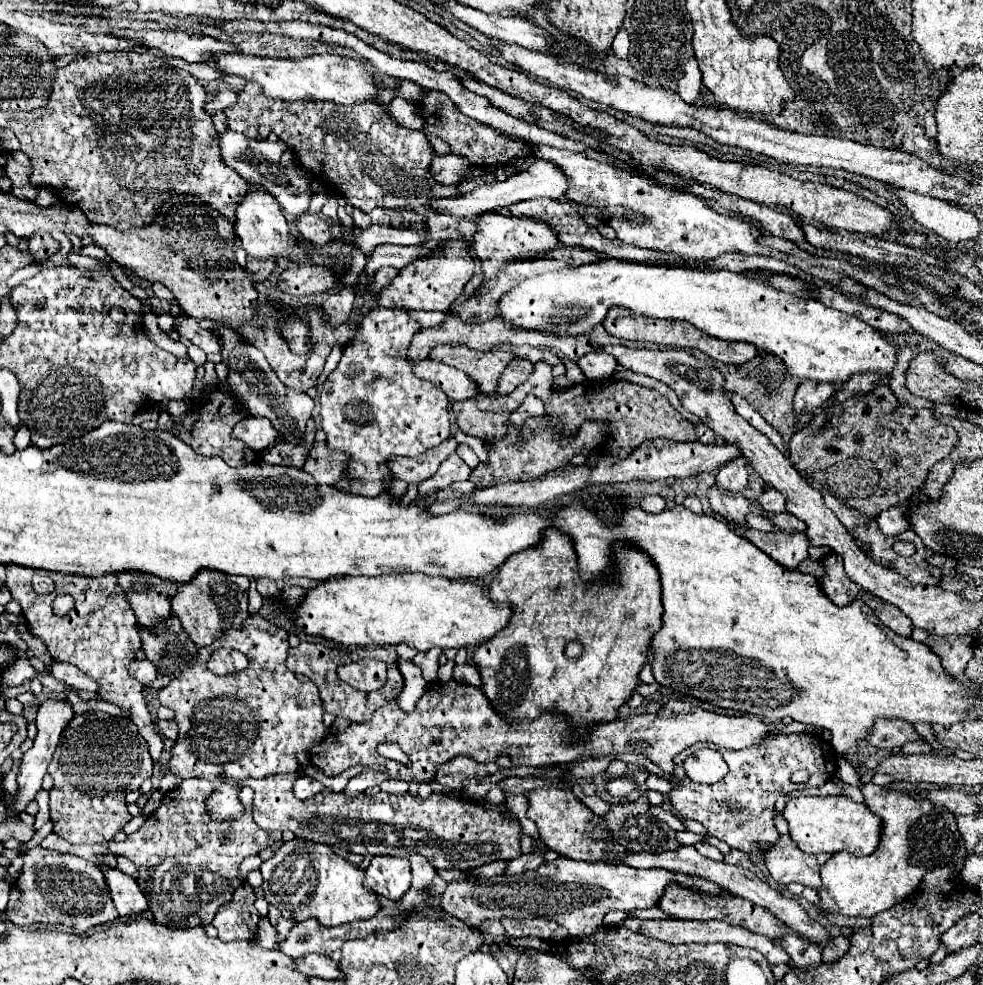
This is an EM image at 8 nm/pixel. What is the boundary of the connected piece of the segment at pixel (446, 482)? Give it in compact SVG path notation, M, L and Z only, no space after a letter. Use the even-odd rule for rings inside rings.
M452 454L440 468L438 468L438 474L426 482L420 484L420 494L426 494L426 492L434 492L434 490L442 490L442 488L448 488L450 484L454 482L462 482L462 480L468 480L470 476L470 468L460 460L458 454Z

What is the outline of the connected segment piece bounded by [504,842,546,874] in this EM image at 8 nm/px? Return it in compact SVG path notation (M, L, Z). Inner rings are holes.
M538 842L538 844L534 846L534 852L532 852L532 854L522 854L522 856L518 856L516 860L508 862L506 868L504 868L504 874L522 874L522 872L526 872L526 870L536 870L536 868L542 864L542 860L544 860L544 854L542 854L538 848L546 850L544 844Z

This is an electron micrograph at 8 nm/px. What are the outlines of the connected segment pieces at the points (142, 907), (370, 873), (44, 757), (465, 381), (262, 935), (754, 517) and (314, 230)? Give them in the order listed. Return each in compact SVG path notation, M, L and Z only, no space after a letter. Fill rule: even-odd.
M100 866L100 868L104 868L104 876L108 880L108 888L112 892L112 900L120 916L134 916L148 910L148 902L132 876L120 870L112 870L108 866Z
M374 856L368 870L364 872L364 888L398 902L410 888L408 858Z
M46 700L40 704L38 708L38 714L36 714L36 726L38 726L38 734L36 734L36 740L34 740L34 746L22 756L22 762L20 762L20 774L16 778L16 784L18 784L18 790L16 794L12 796L12 806L8 808L14 816L20 816L26 806L34 800L36 792L42 788L42 778L46 774L46 768L52 760L52 754L58 746L58 740L60 740L60 734L62 730L68 726L68 722L72 720L74 712L72 712L72 706L64 700Z
M424 358L424 360L420 360L420 364L414 364L412 370L420 380L428 380L428 382L436 384L450 400L468 400L468 398L476 398L480 394L476 382L470 380L466 376L466 372L462 372L458 368Z
M262 918L260 920L260 928L258 928L258 936L256 936L256 942L264 948L274 948L276 946L276 940L278 940L278 932L276 928L270 924L268 918Z
M754 512L748 514L748 526L754 528L754 530L766 530L766 532L778 530L778 528L772 524L770 518L766 518L766 516L762 516L762 514L754 514Z
M306 212L294 220L294 226L302 238L314 246L326 246L330 242L330 226L318 214Z

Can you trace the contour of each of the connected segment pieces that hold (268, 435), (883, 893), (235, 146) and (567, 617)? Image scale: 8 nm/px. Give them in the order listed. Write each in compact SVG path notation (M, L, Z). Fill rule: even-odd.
M250 416L248 420L242 420L234 428L234 432L236 432L236 438L244 440L254 452L264 452L266 448L274 446L276 438L278 438L278 432L272 428L270 420L256 418L256 416Z
M839 758L836 761L836 769L836 775L843 782L860 787L862 794L864 794L864 804L883 820L883 828L880 844L874 854L864 856L864 858L856 858L852 854L840 852L840 854L834 854L822 866L822 890L818 894L822 900L822 904L818 906L822 910L822 914L846 914L846 916L872 918L878 912L900 904L900 900L904 900L912 892L916 892L916 888L920 886L920 882L928 870L954 864L956 860L966 856L964 838L958 832L956 816L950 810L932 804L928 798L916 798L910 792L890 790L888 786L876 786L872 782L862 785L858 773L844 758Z
M226 130L222 134L218 134L220 140L220 154L222 154L222 162L236 170L248 184L252 186L262 186L268 194L272 194L276 198L276 202L280 204L280 208L288 214L288 216L298 216L304 214L310 206L310 200L314 196L312 188L310 188L310 178L308 176L300 176L296 170L288 170L282 166L280 156L282 152L290 151L288 146L281 140L271 142L270 140L256 140L256 138L248 138L248 136L240 136L238 132Z
M546 528L536 548L510 556L502 568L498 568L498 574L490 582L488 598L496 604L510 604L512 616L504 630L474 650L472 660L480 670L484 696L504 720L516 724L522 720L536 720L544 712L556 712L566 716L580 736L588 736L590 726L616 720L618 708L630 700L638 686L638 674L648 662L650 640L662 626L662 602L660 576L646 554L632 546L616 544L614 566L614 580L606 578L584 584L578 576L572 540L554 528ZM572 640L582 644L582 654L568 660L564 650Z

